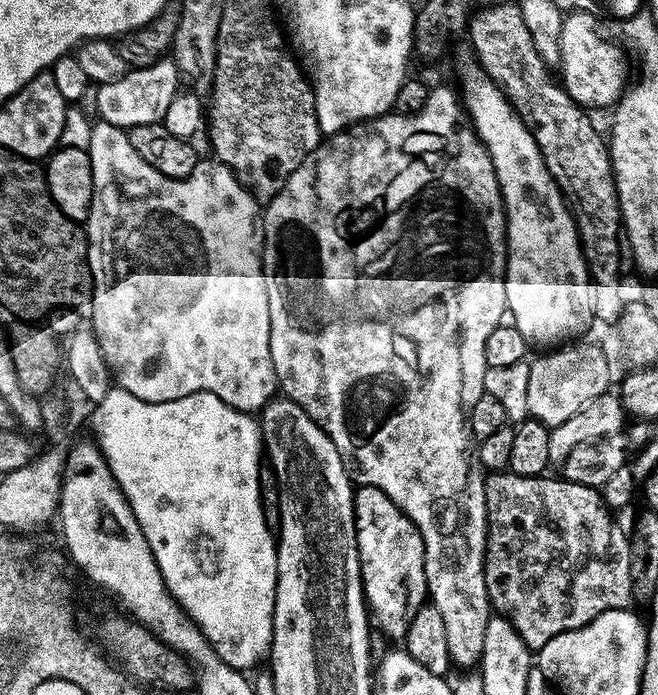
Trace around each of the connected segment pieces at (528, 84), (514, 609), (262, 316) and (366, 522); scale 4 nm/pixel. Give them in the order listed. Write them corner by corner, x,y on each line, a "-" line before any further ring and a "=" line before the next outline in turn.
519,3
496,4
493,8
484,8
469,19
466,29
467,39
472,39
472,48
476,51
475,63
484,69
484,73
503,90
513,110
522,118
522,122
530,130
534,142
538,142
542,158
546,162
546,170
559,186
564,200
572,209
572,217
576,220
576,232
580,236
580,248
584,252
584,261
588,264
588,276
592,279
594,294
594,310
596,320
613,322
619,318
626,303
624,284
620,281
620,248
622,252
622,221
620,219
620,203
616,193
616,179
612,173
612,158
608,155
605,137
600,137
598,129
581,105
570,98
559,79
552,80
553,69
548,68
540,54
535,50
530,30
526,28
525,19
=
510,471
491,473
484,481
486,490
486,514
488,515
488,541
484,555
484,577
488,598
493,609
499,615
506,616
514,626
514,630
522,638
522,642
530,650
538,650
550,642
558,634
566,630
574,630
589,624
594,617
606,610
628,608
633,603
632,579
630,578
630,546
628,545
629,533
618,530
618,522
607,504
604,503
601,493
590,486
582,486
578,482
570,482
563,478
551,480
551,475
519,476
=
96,122
92,125
90,146
87,148
94,170
94,190
91,210
86,221
88,264
92,274
94,306
90,327
102,350
102,358
110,369
115,387
134,394
134,398
151,404
186,398
186,394
209,392
218,394
222,402
249,414
256,414
277,395
278,385
274,362
270,358
270,302
266,299
266,278
262,255
262,208
252,193
241,186
235,172
219,162
197,163
187,180
175,180
150,166
134,146
130,146
127,131
113,124
=
360,486
355,489
352,498
352,509
356,519
356,545
360,555
360,581
364,583
364,599
371,615
380,623
382,631
403,641
408,635
410,622
414,614
425,607
428,587
424,569
424,543
422,534
414,526
412,519
401,510
382,490

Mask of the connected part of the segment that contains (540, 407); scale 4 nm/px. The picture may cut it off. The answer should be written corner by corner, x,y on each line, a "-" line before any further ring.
586,341
563,345
540,354
544,356
530,362
527,410
533,419
542,422
549,429
557,428
566,419
573,417
582,405
605,395
611,389
604,352
599,343

